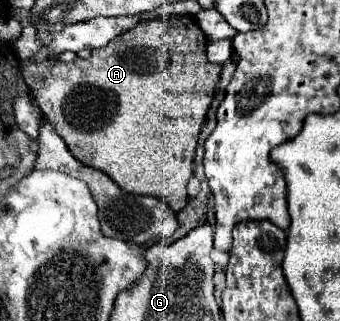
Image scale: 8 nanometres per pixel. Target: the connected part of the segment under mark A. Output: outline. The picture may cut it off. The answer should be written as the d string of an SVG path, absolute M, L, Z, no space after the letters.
M166 16L138 22L138 26L120 34L104 48L92 50L88 60L76 60L74 64L20 60L20 70L44 118L50 124L54 122L56 134L66 142L72 156L86 166L102 170L124 190L158 196L178 212L188 202L186 184L192 176L198 134L222 70L220 64L208 62L204 54L206 44L208 38L194 16Z

